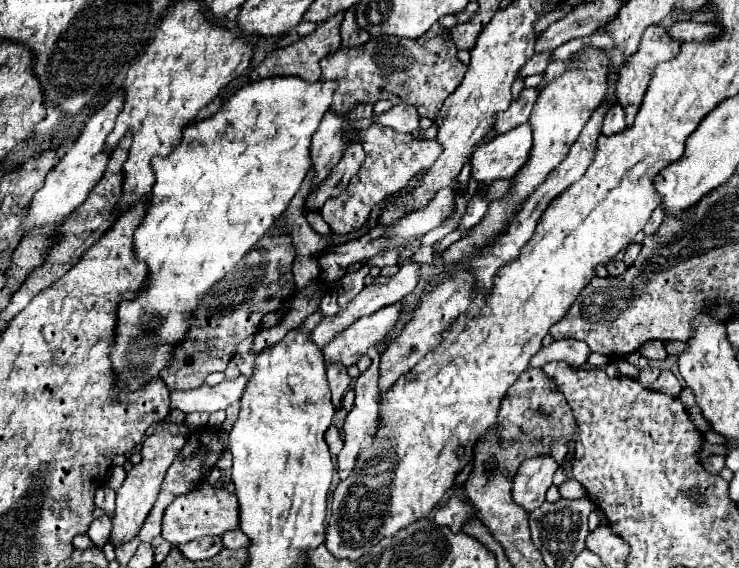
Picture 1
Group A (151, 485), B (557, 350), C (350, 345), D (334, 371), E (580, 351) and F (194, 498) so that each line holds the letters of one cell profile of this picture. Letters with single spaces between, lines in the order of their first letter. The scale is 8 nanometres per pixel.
A
B E
C
D
F

